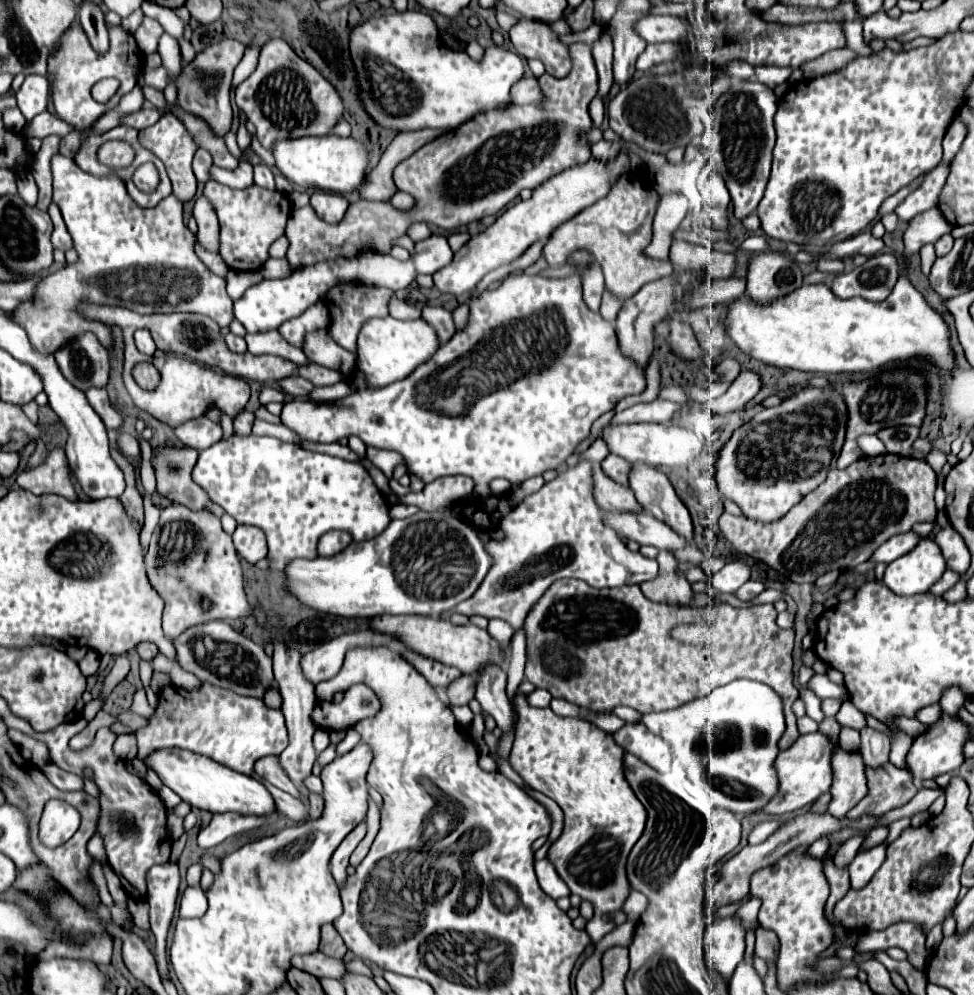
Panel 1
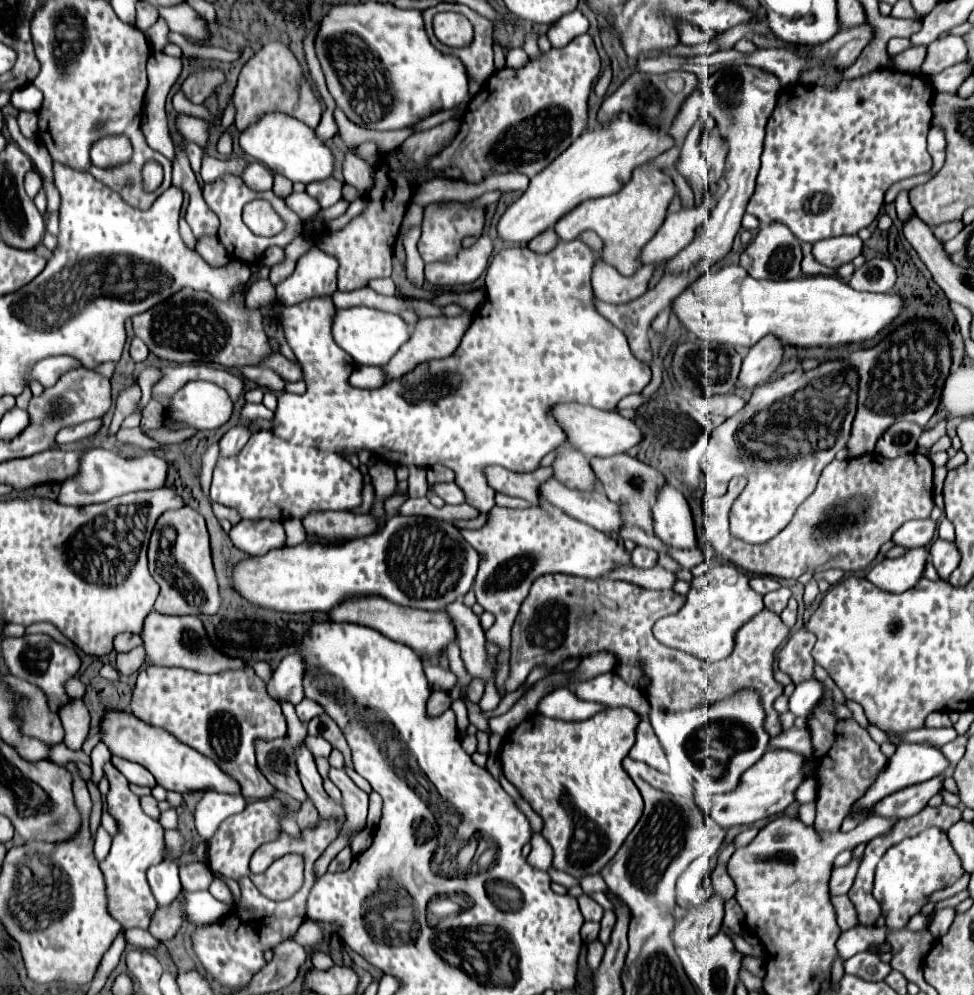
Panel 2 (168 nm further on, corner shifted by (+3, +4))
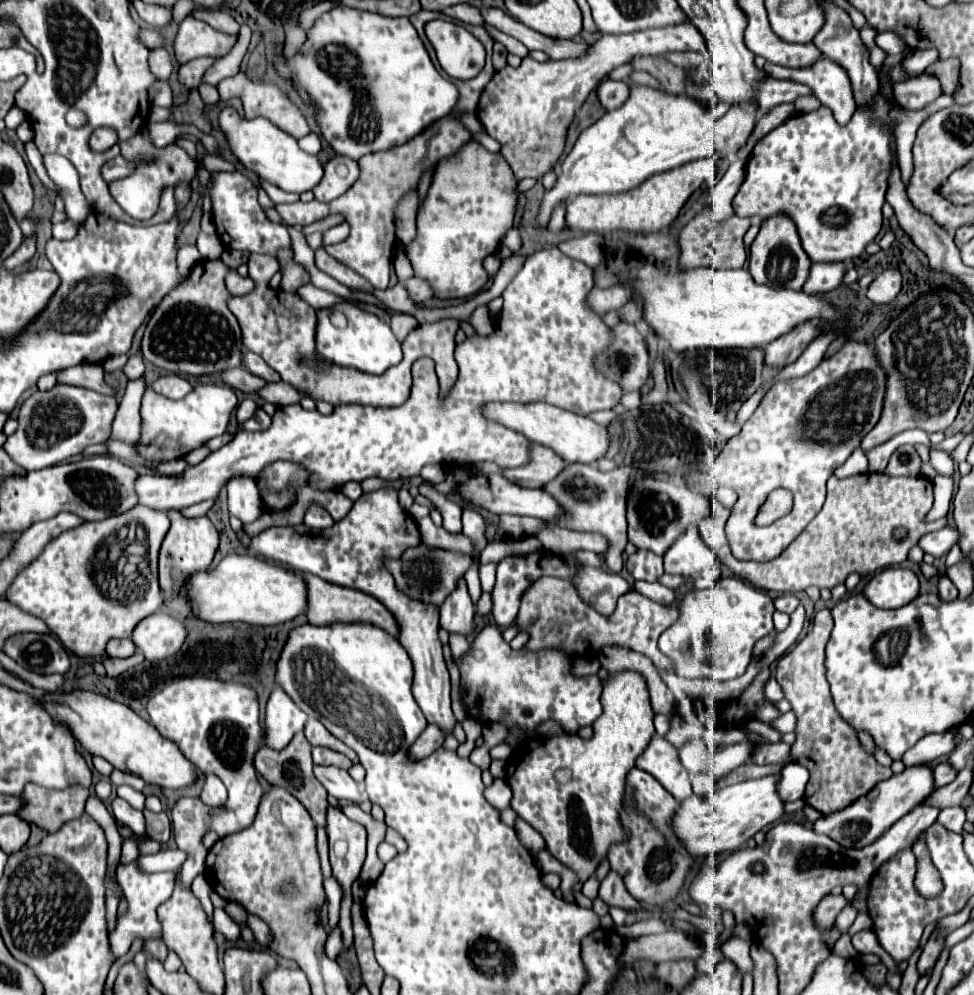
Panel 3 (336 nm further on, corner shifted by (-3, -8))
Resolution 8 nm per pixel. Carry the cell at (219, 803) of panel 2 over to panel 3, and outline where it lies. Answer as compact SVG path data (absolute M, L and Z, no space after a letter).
M207 774L205 776L205 788L201 792L201 800L209 806L209 808L223 808L225 806L225 800L227 800L227 790L223 786L223 782L213 776L213 774Z

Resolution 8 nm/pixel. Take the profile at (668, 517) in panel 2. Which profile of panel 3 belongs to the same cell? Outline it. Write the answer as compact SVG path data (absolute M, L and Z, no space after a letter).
M691 524L665 552L665 572L667 574L695 576L703 568L709 568L715 564L717 564L717 556L701 540L699 528L695 524Z

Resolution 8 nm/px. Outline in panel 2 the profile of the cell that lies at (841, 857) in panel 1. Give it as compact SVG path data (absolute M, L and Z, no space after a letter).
M899 744L897 750L895 750L895 754L887 760L883 772L879 772L879 776L877 776L875 782L867 788L867 792L851 806L849 814L847 814L847 816L843 818L843 822L841 822L841 828L839 828L839 830L848 832L854 829L863 818L867 818L867 814L873 810L873 806L875 806L879 800L883 800L885 796L889 796L889 794L893 794L893 792L897 792L897 790L903 790L903 788L907 788L907 786L911 786L911 784L925 782L925 780L931 780L931 778L939 776L939 774L943 774L943 772L947 770L947 766L949 766L949 764L947 764L945 756L943 756L937 748L933 748L933 746L929 746L929 744Z

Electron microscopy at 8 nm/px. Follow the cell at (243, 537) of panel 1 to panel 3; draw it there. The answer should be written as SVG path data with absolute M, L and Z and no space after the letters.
M381 488L371 494L363 494L351 508L351 512L325 530L311 530L305 524L299 526L273 526L251 538L249 552L255 558L273 560L287 564L295 572L315 574L327 582L357 588L381 600L393 616L397 616L401 634L399 642L407 650L415 668L413 696L423 710L427 722L435 722L445 734L451 734L455 726L455 716L451 712L451 682L443 660L443 646L437 638L439 630L439 610L421 602L413 602L403 596L393 582L393 576L381 568L381 558L397 558L405 548L417 546L421 542L417 522L399 506L395 488Z

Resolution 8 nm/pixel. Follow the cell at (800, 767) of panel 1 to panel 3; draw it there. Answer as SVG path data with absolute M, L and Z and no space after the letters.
M773 774L757 780L745 780L725 786L707 798L691 796L683 800L673 818L677 836L693 856L717 856L725 850L741 848L759 830L785 816L785 802L777 792L779 778L779 774Z

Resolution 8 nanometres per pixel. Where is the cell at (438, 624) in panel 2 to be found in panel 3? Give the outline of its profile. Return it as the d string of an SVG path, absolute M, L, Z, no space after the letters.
M303 574L303 578L307 580L307 592L309 592L309 610L307 610L307 618L309 624L315 626L331 626L331 624L355 624L355 622L365 622L365 624L373 624L383 628L387 634L399 638L399 622L397 618L373 596L361 592L361 590L353 590L353 588L345 588L339 584L331 584L325 582L313 574Z

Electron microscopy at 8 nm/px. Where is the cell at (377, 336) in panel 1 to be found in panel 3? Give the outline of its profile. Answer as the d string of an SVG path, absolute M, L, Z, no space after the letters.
M339 304L337 306L339 312L343 312L347 316L347 328L339 330L331 324L329 314L331 310L319 310L317 312L317 350L329 358L331 362L339 364L339 366L349 366L367 374L383 374L387 368L395 366L403 356L401 356L401 344L395 338L391 326L387 322L383 322L381 318L377 318L371 312L365 312L353 304Z

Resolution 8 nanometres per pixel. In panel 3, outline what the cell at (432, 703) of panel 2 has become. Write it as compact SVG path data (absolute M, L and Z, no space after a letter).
M427 724L427 728L423 730L423 734L417 738L417 742L411 746L411 756L413 758L425 758L431 752L435 752L445 740L445 732L441 732L441 728L437 728L435 724Z

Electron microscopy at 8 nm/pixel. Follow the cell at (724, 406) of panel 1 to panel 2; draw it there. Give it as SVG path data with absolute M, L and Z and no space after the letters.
M769 334L763 340L759 340L743 360L739 382L751 390L755 386L767 382L773 376L773 372L779 368L783 350L785 350L785 346L777 336Z

